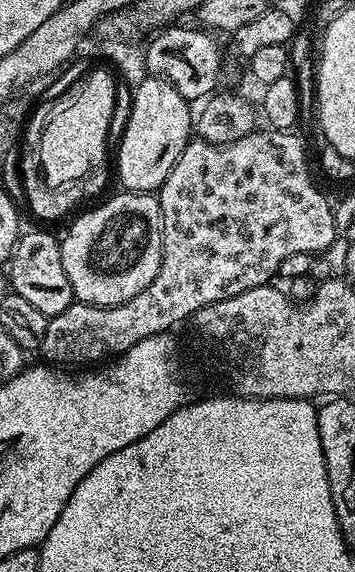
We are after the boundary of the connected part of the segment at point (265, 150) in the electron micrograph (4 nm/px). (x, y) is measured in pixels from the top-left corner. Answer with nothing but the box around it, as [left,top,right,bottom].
[37,130,336,366]

